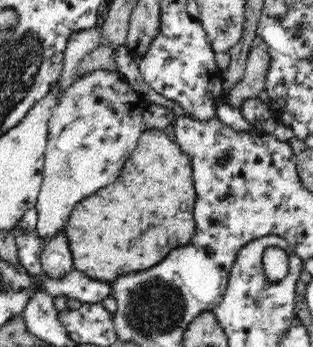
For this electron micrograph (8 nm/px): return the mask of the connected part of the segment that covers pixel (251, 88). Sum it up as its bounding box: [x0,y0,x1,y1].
[226,46,270,109]

